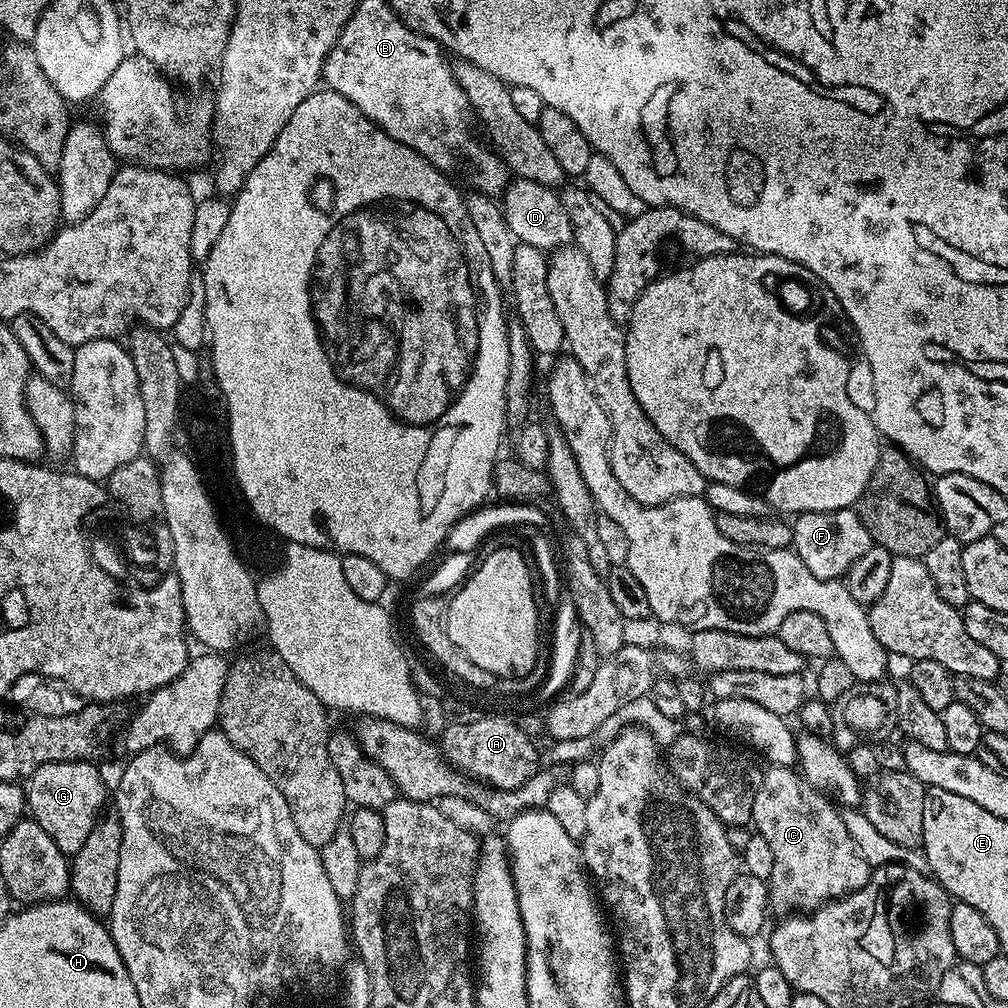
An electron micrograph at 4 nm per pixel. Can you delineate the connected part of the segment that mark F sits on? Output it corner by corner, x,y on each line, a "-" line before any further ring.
839,508
837,512
802,512
791,521
791,551
804,563
806,570
819,580
838,580
847,576
850,566
872,548
872,535
862,526
859,511

